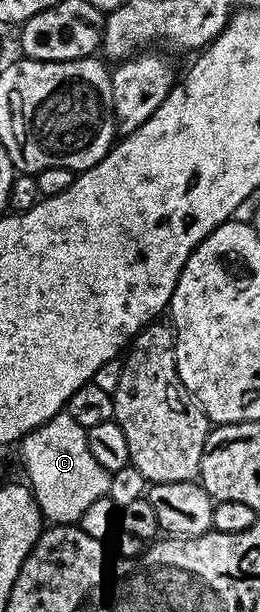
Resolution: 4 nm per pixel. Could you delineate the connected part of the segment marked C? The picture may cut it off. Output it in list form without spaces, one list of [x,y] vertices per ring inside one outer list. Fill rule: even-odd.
[[[61,413],[50,417],[50,421],[38,425],[19,440],[20,459],[28,474],[27,486],[32,488],[40,514],[49,524],[79,524],[83,511],[108,494],[111,474],[94,461],[90,445],[86,445],[87,436],[88,428],[78,425],[78,421],[67,413]]]

